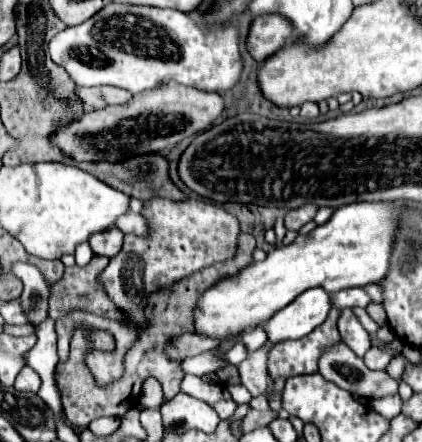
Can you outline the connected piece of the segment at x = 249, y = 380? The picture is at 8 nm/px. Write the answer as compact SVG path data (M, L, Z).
M265 342L257 352L249 354L237 368L239 368L239 378L241 384L253 394L265 394L267 390L267 376L265 376L265 368L267 368L267 356L269 350L273 348L273 342Z

